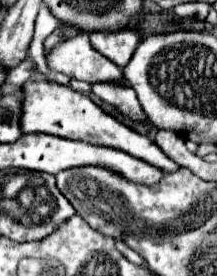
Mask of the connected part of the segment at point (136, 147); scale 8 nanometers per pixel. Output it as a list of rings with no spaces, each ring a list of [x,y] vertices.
[[[28,80],[24,84],[24,104],[22,104],[22,132],[46,132],[70,140],[82,140],[88,144],[108,146],[114,150],[128,152],[130,156],[144,160],[156,168],[162,168],[164,174],[176,172],[180,166],[170,160],[148,136],[138,134],[136,130],[124,126],[114,116],[106,114],[100,106],[96,106],[86,94],[72,90],[70,86],[62,86],[48,80]]]

